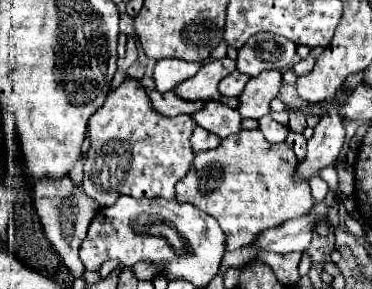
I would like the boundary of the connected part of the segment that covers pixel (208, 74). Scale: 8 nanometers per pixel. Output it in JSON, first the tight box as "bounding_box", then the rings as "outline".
{"bounding_box":[175,56,238,108],"outline":[[[229,56],[221,58],[221,60],[213,60],[205,66],[201,66],[201,70],[185,80],[183,84],[179,84],[179,88],[175,88],[175,92],[185,98],[185,100],[199,100],[199,98],[215,98],[215,100],[223,101],[231,108],[237,108],[238,98],[227,98],[217,92],[217,84],[223,76],[231,74],[235,70],[235,60],[231,60]]]}

